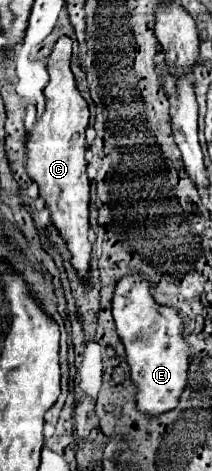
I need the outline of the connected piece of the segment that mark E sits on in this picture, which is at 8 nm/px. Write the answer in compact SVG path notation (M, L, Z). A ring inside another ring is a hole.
M129 274L115 286L113 318L127 350L131 378L137 384L137 408L151 416L175 408L183 388L187 386L189 364L189 348L181 338L183 322L179 320L179 314L153 300L149 284L141 274Z

